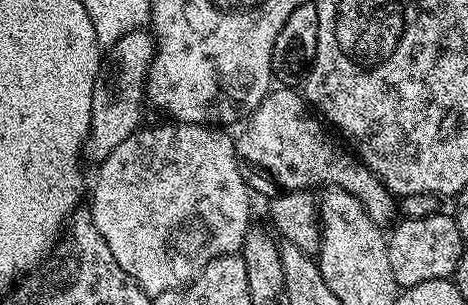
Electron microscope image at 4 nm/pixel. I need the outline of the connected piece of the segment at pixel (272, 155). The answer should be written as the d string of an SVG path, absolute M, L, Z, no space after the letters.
M290 87L275 88L249 114L247 121L250 122L243 127L242 134L237 134L234 152L248 170L249 184L257 192L259 189L265 195L274 195L279 191L306 191L311 188L309 185L343 189L360 199L370 220L380 227L395 220L394 194L387 191L385 183L353 152L345 153L322 130L323 122L312 112L301 92Z

